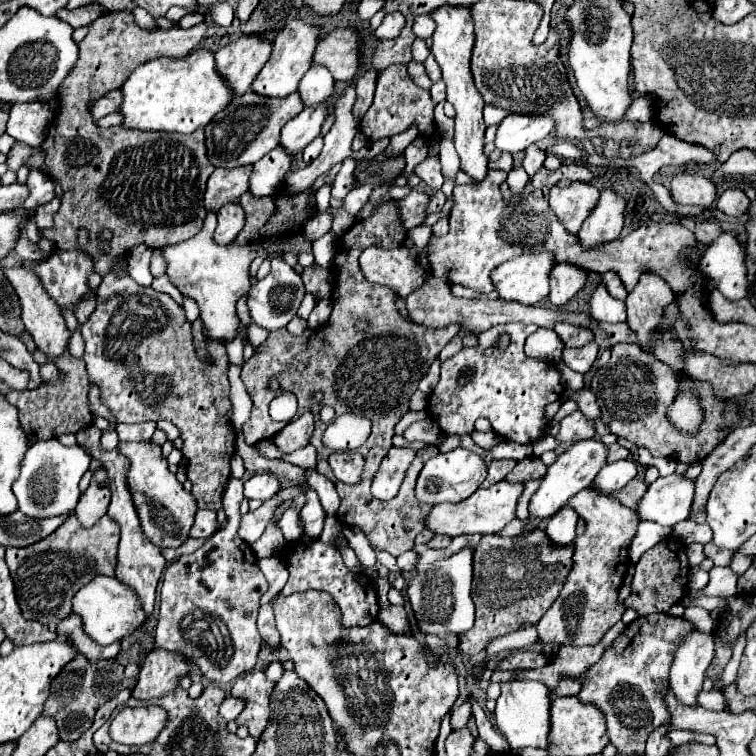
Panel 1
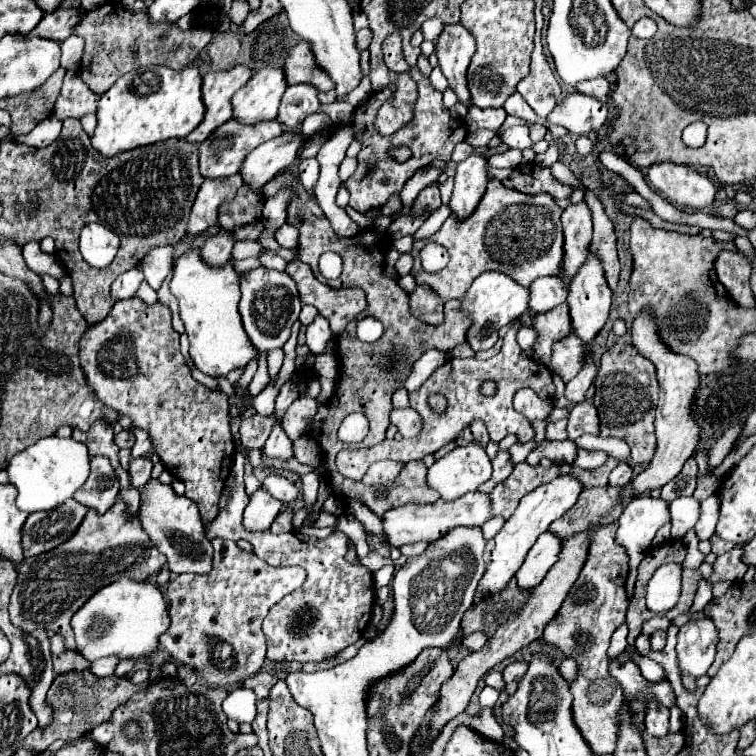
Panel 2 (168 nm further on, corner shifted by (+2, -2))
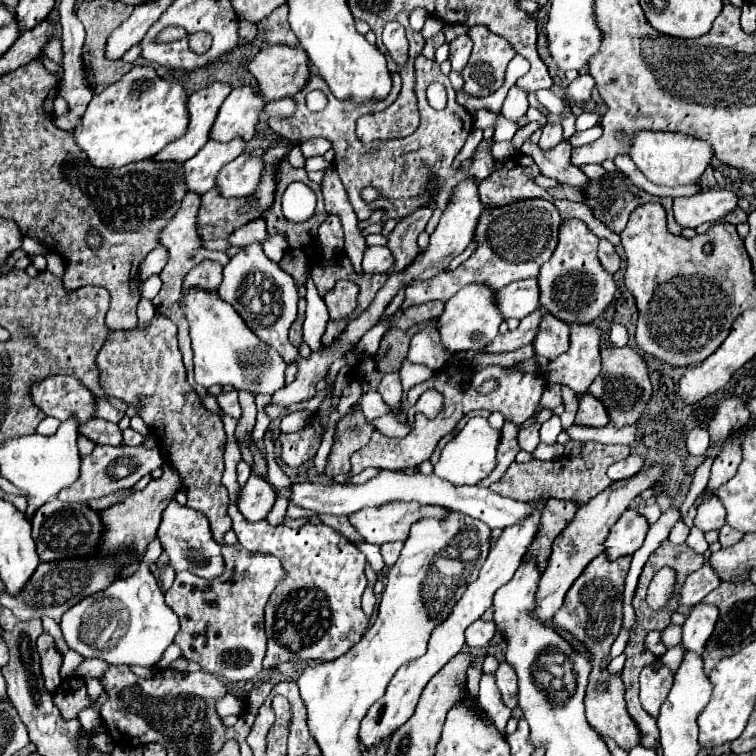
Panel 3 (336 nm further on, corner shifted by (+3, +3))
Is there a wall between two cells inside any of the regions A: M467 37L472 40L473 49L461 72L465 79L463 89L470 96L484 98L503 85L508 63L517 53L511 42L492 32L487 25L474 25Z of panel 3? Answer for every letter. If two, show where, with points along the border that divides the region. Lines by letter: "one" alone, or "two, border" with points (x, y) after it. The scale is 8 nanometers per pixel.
A: one

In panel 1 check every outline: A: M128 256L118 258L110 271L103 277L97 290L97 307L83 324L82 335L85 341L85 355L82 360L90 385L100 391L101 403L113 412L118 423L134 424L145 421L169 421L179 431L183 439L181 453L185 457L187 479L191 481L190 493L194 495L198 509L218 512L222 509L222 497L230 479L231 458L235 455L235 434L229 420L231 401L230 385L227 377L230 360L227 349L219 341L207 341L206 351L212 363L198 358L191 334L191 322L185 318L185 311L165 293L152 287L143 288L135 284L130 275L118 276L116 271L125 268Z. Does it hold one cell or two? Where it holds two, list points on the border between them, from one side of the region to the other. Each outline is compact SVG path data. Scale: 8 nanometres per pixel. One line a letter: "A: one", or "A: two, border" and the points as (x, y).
A: one

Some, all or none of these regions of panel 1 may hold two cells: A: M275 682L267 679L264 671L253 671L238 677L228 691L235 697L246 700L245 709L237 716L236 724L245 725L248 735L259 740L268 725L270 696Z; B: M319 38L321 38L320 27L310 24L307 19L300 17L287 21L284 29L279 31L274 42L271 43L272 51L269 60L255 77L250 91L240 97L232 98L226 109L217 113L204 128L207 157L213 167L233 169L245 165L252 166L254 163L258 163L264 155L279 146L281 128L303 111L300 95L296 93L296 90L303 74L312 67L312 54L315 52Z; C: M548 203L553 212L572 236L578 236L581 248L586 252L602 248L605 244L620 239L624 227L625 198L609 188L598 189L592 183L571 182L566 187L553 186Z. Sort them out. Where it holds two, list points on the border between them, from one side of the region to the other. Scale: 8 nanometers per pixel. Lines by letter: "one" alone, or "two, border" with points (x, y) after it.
A: one
B: two, border (249, 91), (257, 95), (271, 96), (278, 99), (292, 92), (295, 93)
C: two, border (600, 189), (597, 204), (582, 223), (578, 230), (578, 235)

